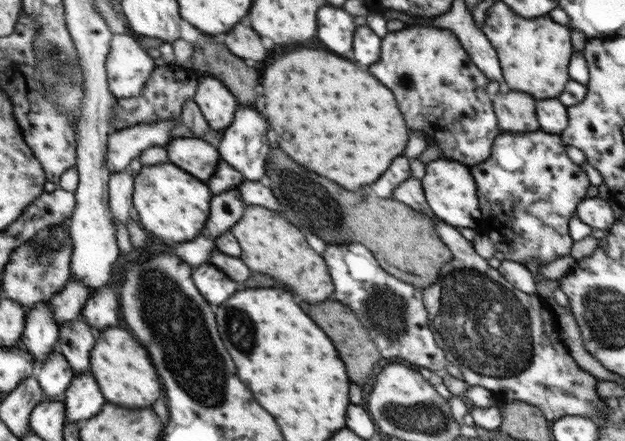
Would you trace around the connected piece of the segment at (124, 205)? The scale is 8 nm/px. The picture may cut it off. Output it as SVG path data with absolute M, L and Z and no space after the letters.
M130 170L114 173L110 183L112 211L117 219L127 225L136 213L136 175Z

